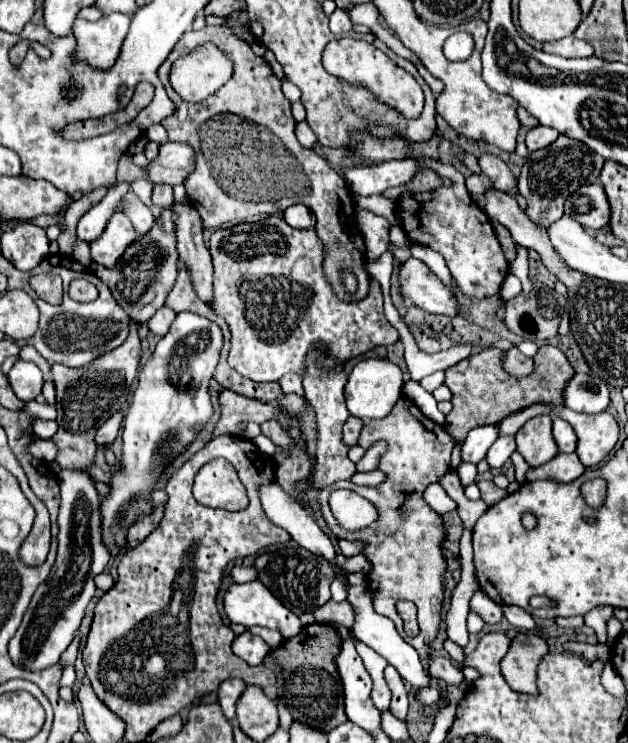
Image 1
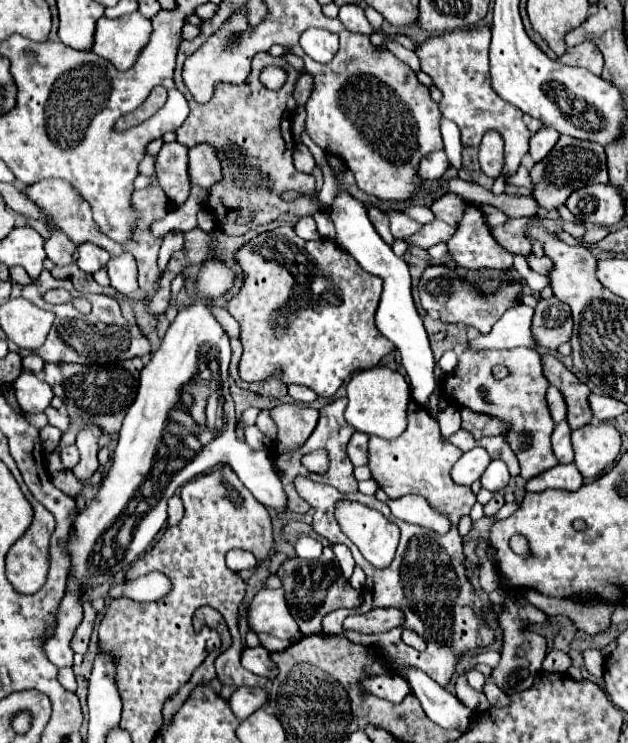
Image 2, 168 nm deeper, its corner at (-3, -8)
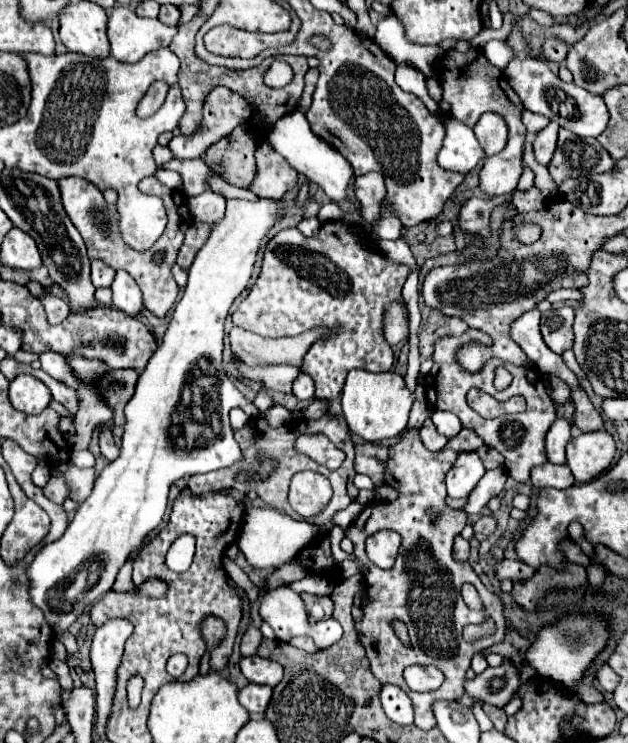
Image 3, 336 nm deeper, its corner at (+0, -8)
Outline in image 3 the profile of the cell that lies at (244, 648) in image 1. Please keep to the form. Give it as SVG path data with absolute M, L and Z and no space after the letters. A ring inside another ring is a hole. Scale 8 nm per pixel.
M261 656L241 658L239 666L241 666L243 676L249 682L255 682L255 684L277 686L283 678L283 666L275 660L267 660L267 658L261 658Z

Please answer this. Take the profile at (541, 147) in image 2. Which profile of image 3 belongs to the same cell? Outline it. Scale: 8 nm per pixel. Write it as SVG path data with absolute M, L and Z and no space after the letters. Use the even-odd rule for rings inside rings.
M551 122L545 130L541 130L535 136L533 150L535 150L537 162L541 162L541 164L549 164L551 162L551 158L555 154L555 148L557 148L557 130L559 130L559 124Z

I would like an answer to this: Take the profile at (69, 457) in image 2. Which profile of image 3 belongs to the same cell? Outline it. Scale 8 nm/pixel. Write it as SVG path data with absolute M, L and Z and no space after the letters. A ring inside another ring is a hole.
M81 450L81 452L73 452L73 462L79 468L93 468L95 466L95 456L89 450Z

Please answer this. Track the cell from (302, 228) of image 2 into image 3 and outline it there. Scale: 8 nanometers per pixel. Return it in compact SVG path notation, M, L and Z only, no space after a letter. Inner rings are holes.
M313 216L313 218L305 218L305 220L299 222L297 228L299 228L305 236L315 236L315 234L319 232L319 228L321 228L321 220L319 220L317 216Z

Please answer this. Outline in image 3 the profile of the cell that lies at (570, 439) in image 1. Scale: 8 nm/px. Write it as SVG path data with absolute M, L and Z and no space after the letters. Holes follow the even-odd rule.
M565 418L555 420L545 438L547 460L551 464L565 464L565 446L569 440L571 440L571 424L565 422Z

